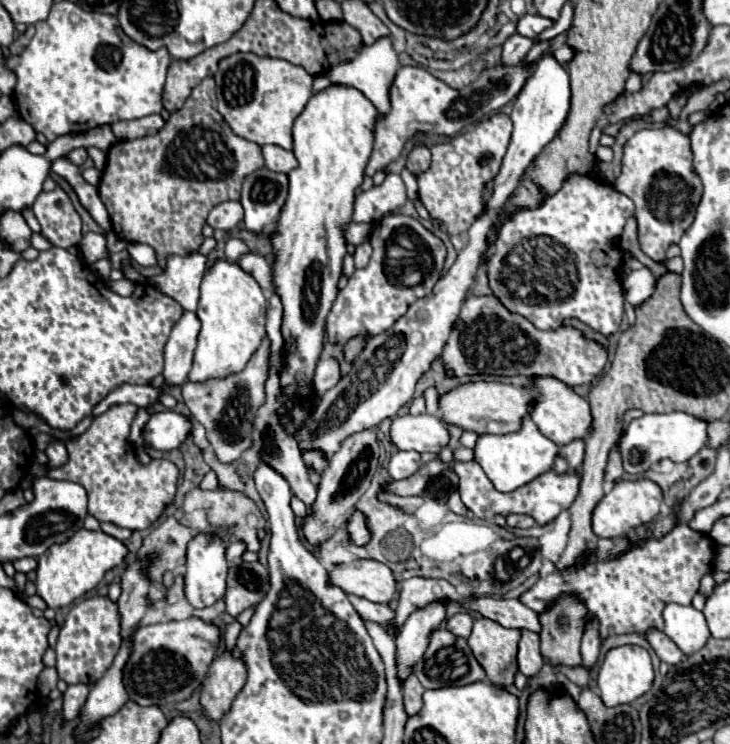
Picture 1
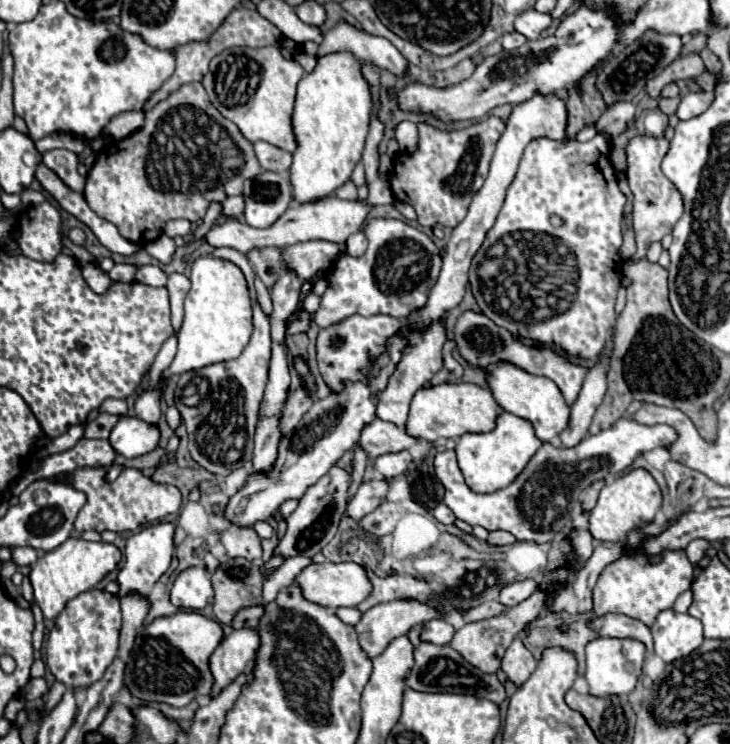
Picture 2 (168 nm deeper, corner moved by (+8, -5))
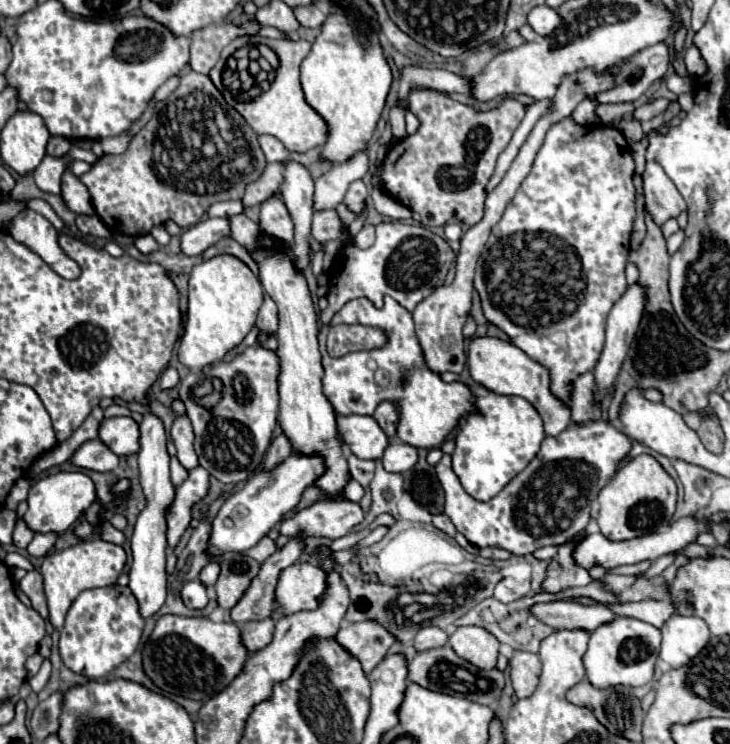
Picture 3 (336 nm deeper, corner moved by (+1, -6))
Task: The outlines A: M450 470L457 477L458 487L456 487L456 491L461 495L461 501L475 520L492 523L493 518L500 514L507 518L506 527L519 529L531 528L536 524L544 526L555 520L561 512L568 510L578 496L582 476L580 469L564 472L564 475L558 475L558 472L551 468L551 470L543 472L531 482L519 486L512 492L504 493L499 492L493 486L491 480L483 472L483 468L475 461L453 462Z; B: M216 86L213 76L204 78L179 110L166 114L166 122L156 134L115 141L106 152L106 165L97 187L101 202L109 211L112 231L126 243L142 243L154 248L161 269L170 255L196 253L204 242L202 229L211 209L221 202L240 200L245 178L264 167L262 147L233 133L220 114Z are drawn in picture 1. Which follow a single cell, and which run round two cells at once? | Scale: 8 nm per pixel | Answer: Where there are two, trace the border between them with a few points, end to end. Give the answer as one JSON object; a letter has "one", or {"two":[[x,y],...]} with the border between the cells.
{"A":{"two":[[506,517],[510,513],[526,514],[535,524]]},"B":"one"}

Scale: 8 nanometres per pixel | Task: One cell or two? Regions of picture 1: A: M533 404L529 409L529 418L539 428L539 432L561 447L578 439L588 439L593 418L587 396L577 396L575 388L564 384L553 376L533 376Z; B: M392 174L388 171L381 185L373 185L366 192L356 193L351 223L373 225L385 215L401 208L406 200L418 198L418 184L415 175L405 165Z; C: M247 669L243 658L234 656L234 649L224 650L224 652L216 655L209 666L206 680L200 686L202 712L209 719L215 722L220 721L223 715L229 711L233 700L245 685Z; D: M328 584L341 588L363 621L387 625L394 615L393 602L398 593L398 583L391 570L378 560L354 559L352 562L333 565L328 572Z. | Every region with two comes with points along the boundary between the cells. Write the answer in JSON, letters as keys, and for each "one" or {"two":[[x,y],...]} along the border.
{"A":"one","B":{"two":[[398,170],[404,184],[408,198]]},"C":"one","D":{"two":[[348,595],[353,594],[375,602],[390,603]]}}

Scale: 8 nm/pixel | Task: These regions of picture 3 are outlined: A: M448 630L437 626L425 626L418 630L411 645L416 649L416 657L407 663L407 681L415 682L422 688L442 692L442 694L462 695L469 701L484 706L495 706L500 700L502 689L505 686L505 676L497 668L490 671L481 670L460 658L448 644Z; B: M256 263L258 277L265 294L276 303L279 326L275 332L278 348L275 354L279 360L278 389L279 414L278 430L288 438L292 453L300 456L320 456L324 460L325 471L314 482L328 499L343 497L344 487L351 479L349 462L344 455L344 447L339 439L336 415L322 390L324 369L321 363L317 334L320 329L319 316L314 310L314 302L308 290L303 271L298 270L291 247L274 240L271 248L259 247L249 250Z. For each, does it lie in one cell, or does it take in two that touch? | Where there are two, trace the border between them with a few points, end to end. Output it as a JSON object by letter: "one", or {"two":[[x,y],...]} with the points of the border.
{"A":{"two":[[447,643],[440,647],[425,649],[417,653]]},"B":"one"}

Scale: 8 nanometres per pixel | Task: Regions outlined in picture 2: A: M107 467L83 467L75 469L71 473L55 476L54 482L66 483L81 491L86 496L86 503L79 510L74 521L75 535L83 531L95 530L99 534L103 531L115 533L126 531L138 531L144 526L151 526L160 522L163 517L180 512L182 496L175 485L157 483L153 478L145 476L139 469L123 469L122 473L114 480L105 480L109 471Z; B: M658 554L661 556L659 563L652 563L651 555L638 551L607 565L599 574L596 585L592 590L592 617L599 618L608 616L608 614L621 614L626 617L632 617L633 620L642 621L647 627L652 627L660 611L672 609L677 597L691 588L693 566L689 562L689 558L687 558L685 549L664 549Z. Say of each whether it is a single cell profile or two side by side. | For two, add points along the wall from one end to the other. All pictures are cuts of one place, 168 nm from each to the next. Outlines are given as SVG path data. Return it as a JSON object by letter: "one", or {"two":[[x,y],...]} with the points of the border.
{"A":"one","B":"one"}

